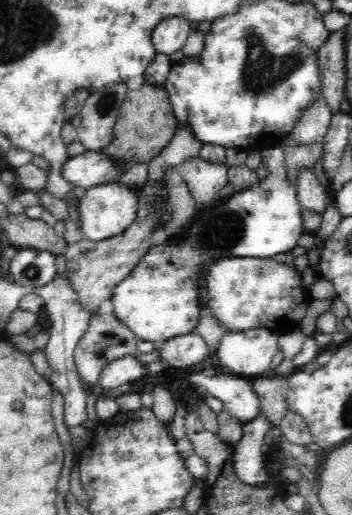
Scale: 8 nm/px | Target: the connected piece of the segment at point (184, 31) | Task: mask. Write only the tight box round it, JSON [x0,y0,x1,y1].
[151,16,190,56]

